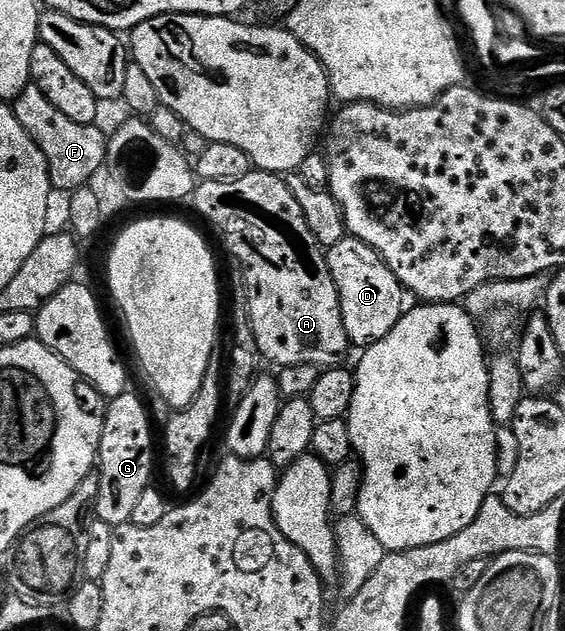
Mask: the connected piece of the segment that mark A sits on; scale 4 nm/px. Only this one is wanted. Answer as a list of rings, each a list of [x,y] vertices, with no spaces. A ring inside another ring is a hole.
[[[254,169],[250,173],[246,173],[246,177],[242,177],[238,181],[201,182],[194,192],[195,199],[197,213],[206,222],[213,223],[216,226],[216,231],[224,238],[224,243],[228,246],[229,253],[240,262],[240,267],[244,270],[244,279],[248,282],[248,304],[246,304],[246,310],[248,319],[252,322],[254,337],[258,341],[258,349],[261,356],[267,362],[269,359],[270,362],[276,363],[275,366],[277,368],[289,367],[290,365],[314,365],[321,369],[327,369],[343,364],[345,362],[344,354],[350,351],[350,344],[348,342],[348,334],[346,333],[346,325],[342,325],[342,305],[338,301],[338,289],[334,285],[334,277],[330,277],[328,256],[325,248],[321,247],[314,237],[314,233],[310,233],[310,225],[306,225],[306,217],[302,213],[302,205],[298,205],[298,201],[288,187],[287,182],[279,174]]]

